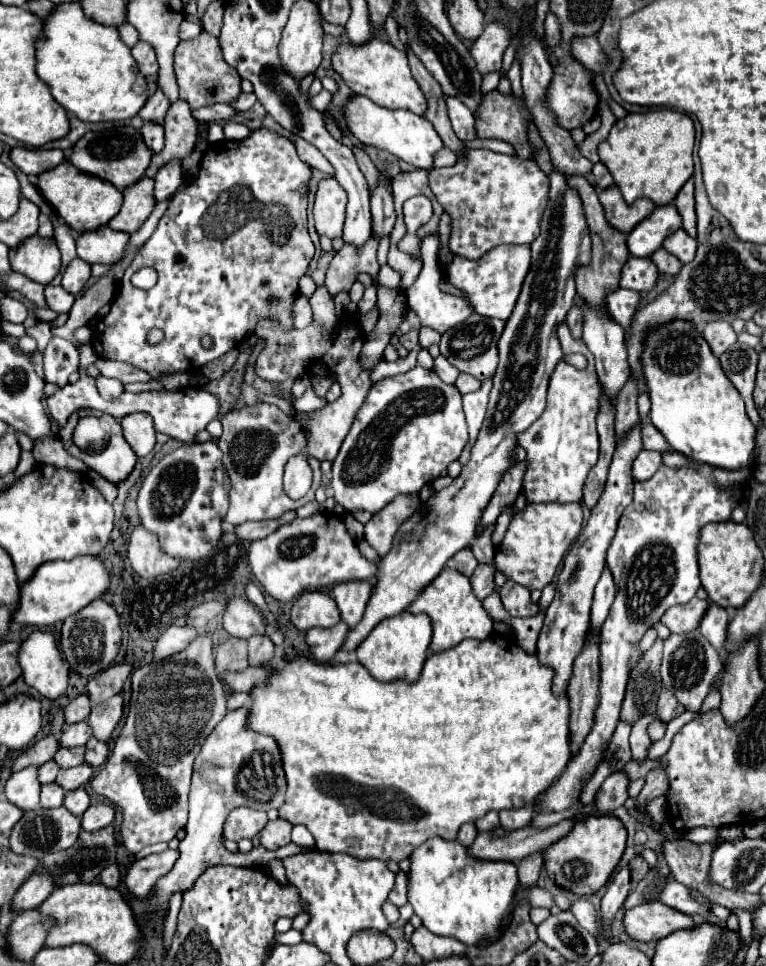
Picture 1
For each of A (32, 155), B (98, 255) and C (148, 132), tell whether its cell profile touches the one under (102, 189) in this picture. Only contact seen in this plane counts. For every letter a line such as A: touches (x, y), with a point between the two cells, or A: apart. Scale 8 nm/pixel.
A: touches (51, 168)
B: touches (93, 230)
C: apart

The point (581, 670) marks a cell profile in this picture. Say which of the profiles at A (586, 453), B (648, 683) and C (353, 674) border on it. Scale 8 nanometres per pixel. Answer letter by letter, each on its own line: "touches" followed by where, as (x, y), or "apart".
A: apart
B: apart
C: touches (568, 725)

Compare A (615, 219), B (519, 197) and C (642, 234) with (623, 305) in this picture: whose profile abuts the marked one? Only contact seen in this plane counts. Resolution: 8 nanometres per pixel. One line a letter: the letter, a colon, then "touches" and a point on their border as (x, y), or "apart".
A: apart
B: apart
C: apart

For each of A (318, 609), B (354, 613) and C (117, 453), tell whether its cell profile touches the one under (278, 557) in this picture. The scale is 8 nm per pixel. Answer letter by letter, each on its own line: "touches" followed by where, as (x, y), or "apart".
A: touches (304, 592)
B: touches (350, 580)
C: apart

